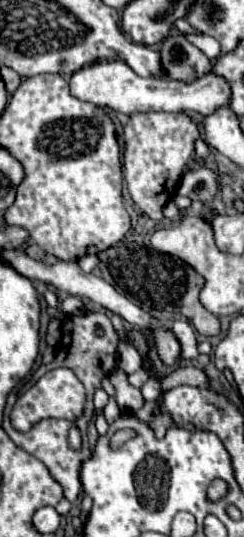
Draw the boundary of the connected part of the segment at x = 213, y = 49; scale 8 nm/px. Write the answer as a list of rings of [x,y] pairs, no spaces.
[[[184,34],[188,38],[188,42],[192,42],[196,48],[200,48],[210,60],[216,60],[220,56],[220,44],[212,38],[212,36],[206,36],[206,34]]]

